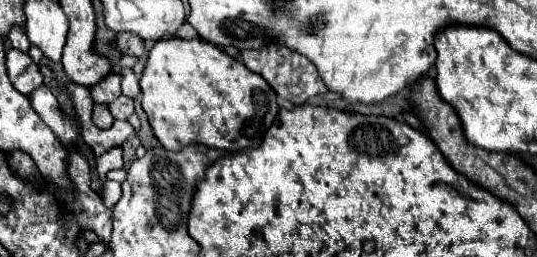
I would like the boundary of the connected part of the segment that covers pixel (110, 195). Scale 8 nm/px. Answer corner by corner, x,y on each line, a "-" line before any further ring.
105,182
105,186
103,186
103,204
107,208
113,208
119,198
121,198
121,184

